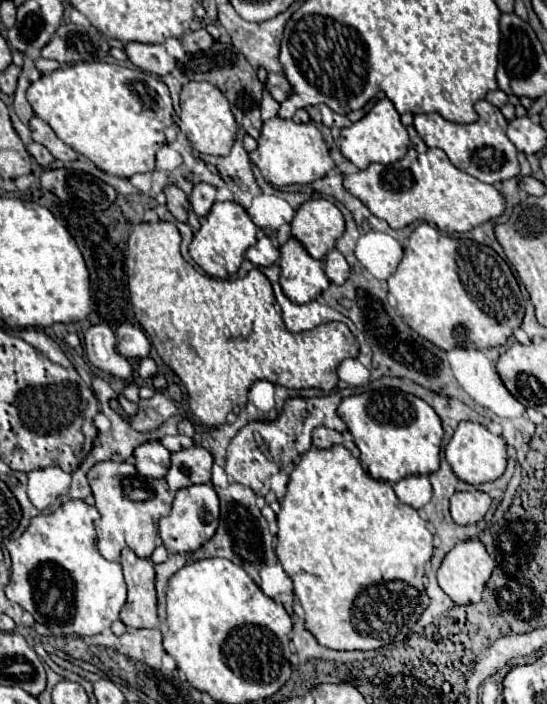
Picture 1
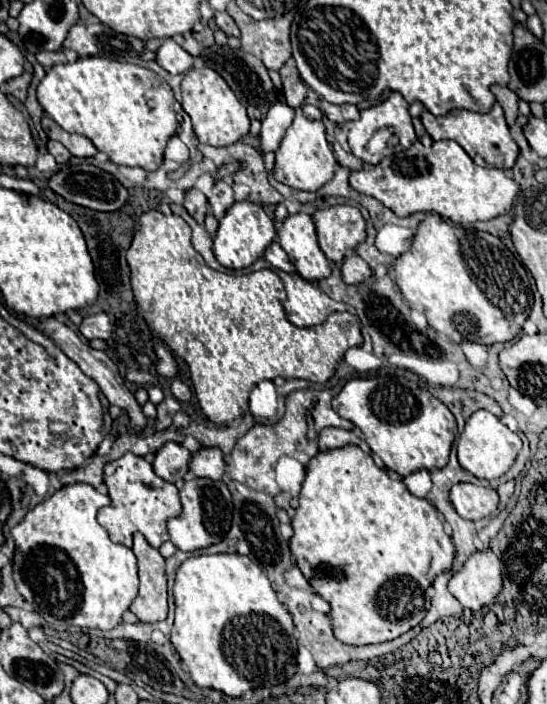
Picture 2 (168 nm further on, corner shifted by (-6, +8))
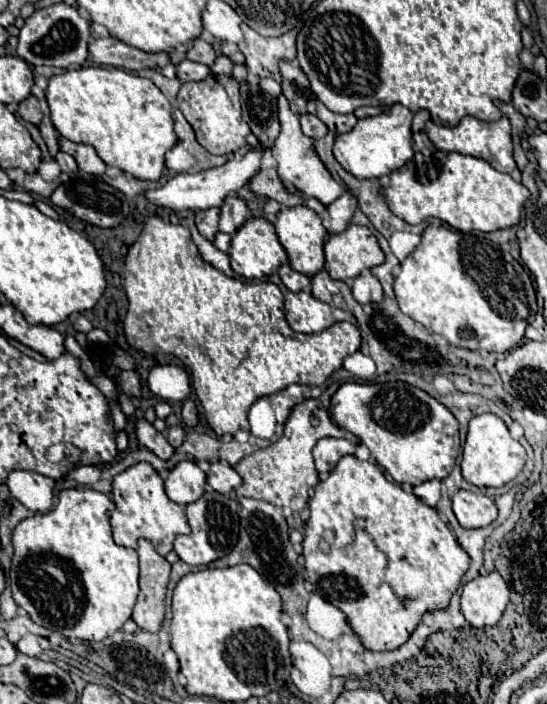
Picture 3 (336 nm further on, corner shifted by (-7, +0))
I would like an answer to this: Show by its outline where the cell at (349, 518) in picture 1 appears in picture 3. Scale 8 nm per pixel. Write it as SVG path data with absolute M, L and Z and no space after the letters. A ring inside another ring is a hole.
M344 455L338 465L330 471L330 475L326 479L322 479L316 487L314 493L310 497L310 517L304 523L304 541L302 541L302 557L304 557L304 569L308 573L308 581L310 585L316 589L314 593L318 593L322 599L326 599L328 603L332 603L334 607L338 607L344 615L348 625L352 627L352 631L356 633L356 637L360 639L360 643L370 649L370 651L390 651L390 649L398 649L400 645L404 645L408 641L408 637L412 635L412 631L416 629L416 625L420 623L422 615L430 609L446 609L450 595L458 589L462 575L466 573L468 565L470 565L470 557L468 553L458 545L458 541L454 539L454 535L450 533L450 529L442 523L442 519L438 517L438 511L434 507L428 507L426 503L422 503L414 493L406 493L402 487L390 483L384 473L370 461L360 461L354 455Z

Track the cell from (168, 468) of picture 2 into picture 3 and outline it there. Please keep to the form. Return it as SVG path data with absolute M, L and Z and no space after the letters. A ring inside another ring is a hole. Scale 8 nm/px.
M180 461L174 469L170 469L164 487L172 501L186 505L206 491L206 473L194 461Z

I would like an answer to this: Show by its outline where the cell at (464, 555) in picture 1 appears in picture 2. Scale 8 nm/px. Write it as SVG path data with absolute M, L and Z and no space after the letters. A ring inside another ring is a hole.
M477 551L449 581L453 597L471 611L491 605L501 591L501 561L489 551Z

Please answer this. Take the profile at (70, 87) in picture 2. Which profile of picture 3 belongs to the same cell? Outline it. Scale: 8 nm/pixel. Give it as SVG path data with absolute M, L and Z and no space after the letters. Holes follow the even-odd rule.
M112 66L82 67L50 77L46 101L58 133L74 143L92 145L106 165L146 181L158 181L164 173L164 153L178 139L172 131L172 107L150 79Z

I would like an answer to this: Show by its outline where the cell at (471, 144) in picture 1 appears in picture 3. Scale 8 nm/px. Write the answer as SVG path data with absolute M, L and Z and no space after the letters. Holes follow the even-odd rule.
M464 117L456 127L442 127L432 121L426 123L426 135L440 151L458 151L462 155L472 155L478 159L484 159L494 169L502 173L512 173L516 169L516 161L512 155L512 137L510 137L510 123L506 117L500 117L498 121L480 121L476 117Z

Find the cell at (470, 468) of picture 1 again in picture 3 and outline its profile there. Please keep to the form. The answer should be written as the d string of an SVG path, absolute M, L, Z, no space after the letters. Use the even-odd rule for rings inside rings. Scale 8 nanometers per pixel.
M484 413L470 421L468 437L462 449L462 475L468 483L476 487L502 487L510 483L524 467L526 451L524 447L510 437L504 421L492 413Z

